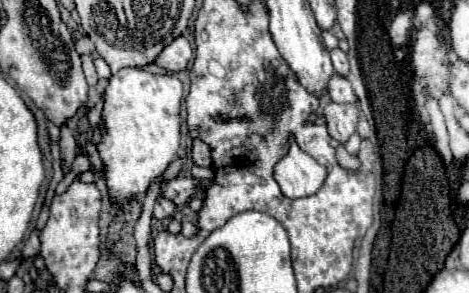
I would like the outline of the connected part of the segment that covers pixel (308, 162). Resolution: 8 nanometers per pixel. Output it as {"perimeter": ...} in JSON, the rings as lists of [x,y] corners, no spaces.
{"perimeter":[[[291,139],[288,155],[282,157],[274,167],[274,177],[286,197],[298,199],[314,195],[314,191],[322,187],[326,179],[326,169],[310,155],[306,155]]]}

